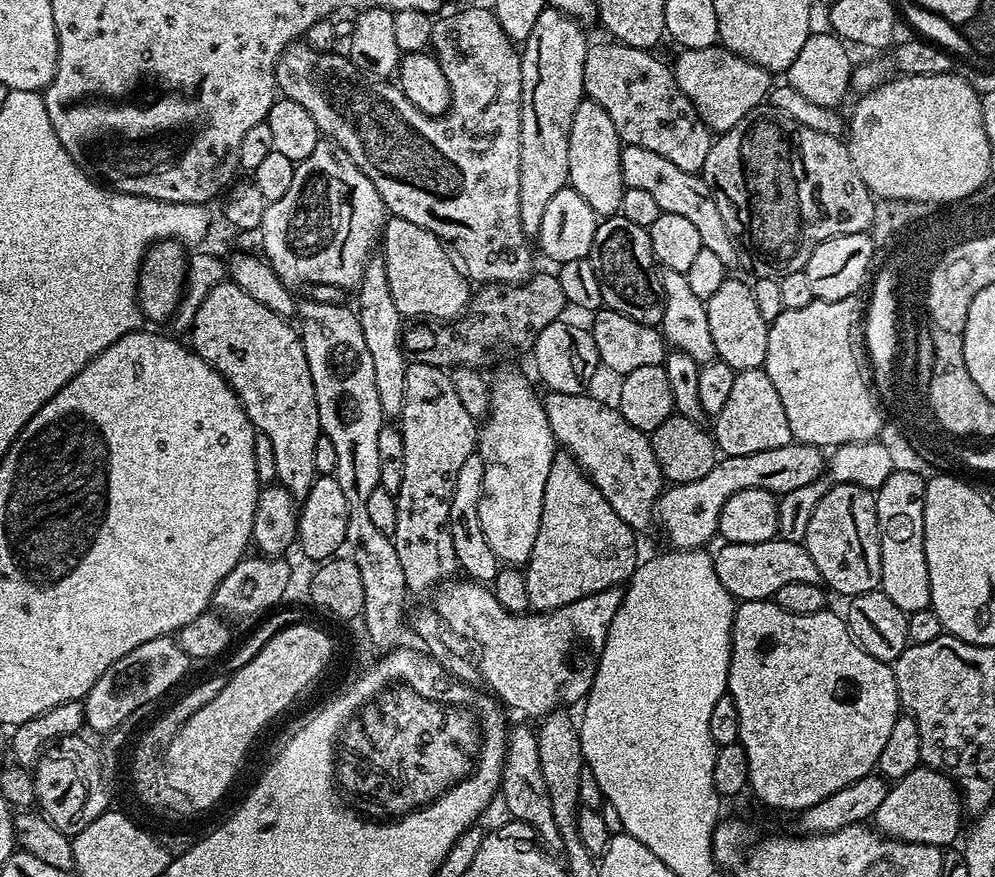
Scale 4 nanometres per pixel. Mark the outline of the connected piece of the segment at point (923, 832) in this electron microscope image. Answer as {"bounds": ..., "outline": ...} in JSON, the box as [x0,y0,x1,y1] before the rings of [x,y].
{"bounds":[874,766,966,849],"outline":[[[923,766],[910,770],[906,778],[895,781],[889,787],[882,806],[878,806],[874,824],[883,835],[893,840],[905,840],[915,844],[929,844],[938,849],[952,846],[960,832],[960,823],[966,813],[956,782],[932,768]]]}

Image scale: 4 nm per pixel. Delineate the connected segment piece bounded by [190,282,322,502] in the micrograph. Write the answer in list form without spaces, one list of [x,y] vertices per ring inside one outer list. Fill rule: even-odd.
[[[225,282],[214,286],[210,294],[202,298],[202,306],[198,306],[190,329],[190,347],[236,391],[253,428],[263,439],[265,436],[272,447],[277,483],[287,489],[294,500],[302,502],[318,475],[314,466],[314,442],[318,442],[322,433],[304,343],[300,340],[299,331],[288,324],[291,323],[285,317],[274,314],[274,310],[266,310],[262,302],[254,302],[246,290]]]

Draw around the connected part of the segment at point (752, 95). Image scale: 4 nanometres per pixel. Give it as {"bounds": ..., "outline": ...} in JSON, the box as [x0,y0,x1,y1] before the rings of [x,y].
{"bounds":[671,48,774,134],"outline":[[[685,48],[677,53],[676,64],[671,65],[674,78],[682,94],[690,98],[694,110],[713,133],[719,134],[738,126],[750,110],[761,107],[769,99],[769,91],[774,84],[773,73],[734,54],[729,48]]]}

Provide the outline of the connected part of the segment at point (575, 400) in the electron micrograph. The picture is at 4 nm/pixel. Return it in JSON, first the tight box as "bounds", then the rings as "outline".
{"bounds":[543,392,666,534],"outline":[[[548,392],[543,397],[546,418],[557,445],[576,459],[576,465],[602,490],[602,498],[610,502],[614,514],[622,518],[632,531],[643,534],[654,524],[656,501],[666,487],[657,458],[654,458],[649,433],[638,430],[622,418],[612,405],[595,400],[592,394],[571,396]]]}

